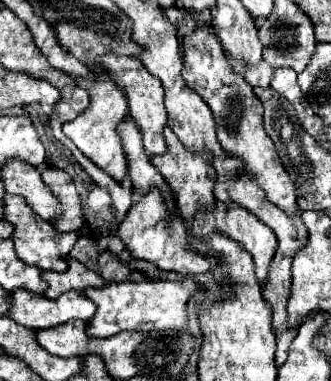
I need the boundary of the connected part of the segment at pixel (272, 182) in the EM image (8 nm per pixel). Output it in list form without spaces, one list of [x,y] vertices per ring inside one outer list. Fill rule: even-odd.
[[[184,19],[176,27],[178,41],[182,49],[182,77],[186,85],[198,93],[210,111],[214,113],[216,127],[218,127],[218,141],[222,143],[224,151],[234,153],[244,159],[244,169],[258,177],[258,183],[266,191],[266,197],[278,205],[280,209],[286,209],[286,213],[296,213],[296,187],[282,169],[282,163],[278,159],[278,153],[274,149],[274,143],[264,133],[262,127],[262,103],[252,93],[252,87],[246,83],[242,75],[238,75],[230,63],[226,61],[222,53],[222,45],[218,37],[208,27],[196,25],[194,19]]]

